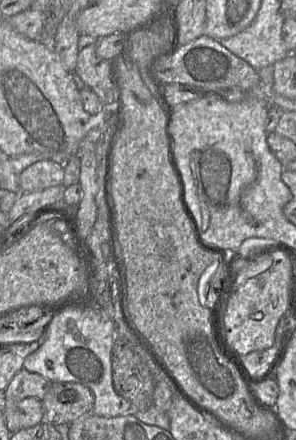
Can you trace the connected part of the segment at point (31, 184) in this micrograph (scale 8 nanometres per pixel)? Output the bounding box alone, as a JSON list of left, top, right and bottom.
[19,160,64,193]

